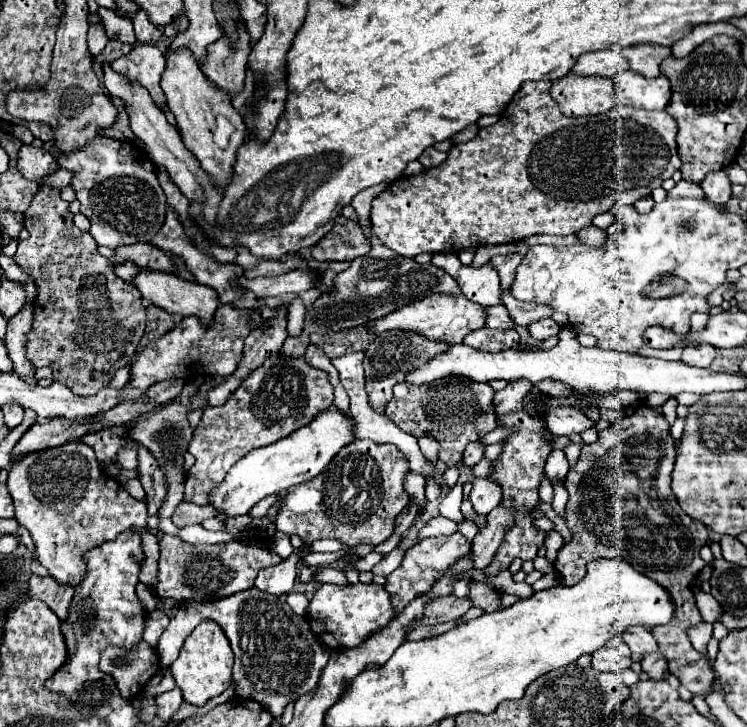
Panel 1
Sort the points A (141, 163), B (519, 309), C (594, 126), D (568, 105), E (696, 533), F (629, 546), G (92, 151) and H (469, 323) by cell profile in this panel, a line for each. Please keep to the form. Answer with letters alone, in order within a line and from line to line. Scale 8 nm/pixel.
A G
B
C
D
E F
H

